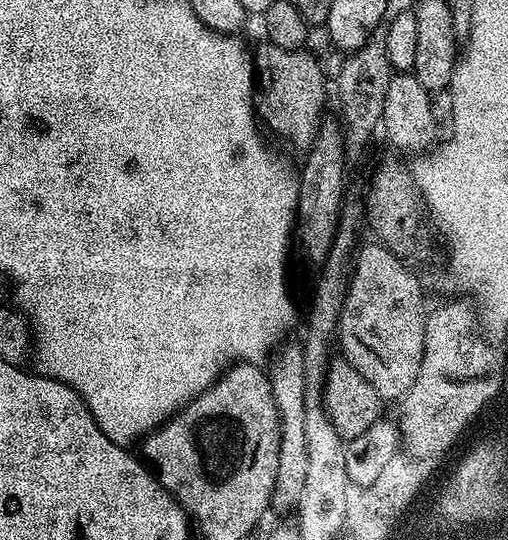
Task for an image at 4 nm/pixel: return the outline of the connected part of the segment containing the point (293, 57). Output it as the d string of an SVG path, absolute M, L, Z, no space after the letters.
M267 47L254 57L258 70L258 81L265 89L258 93L258 117L268 121L272 129L277 129L284 137L289 137L296 145L311 146L318 136L320 108L324 105L324 73L320 65L305 51Z

